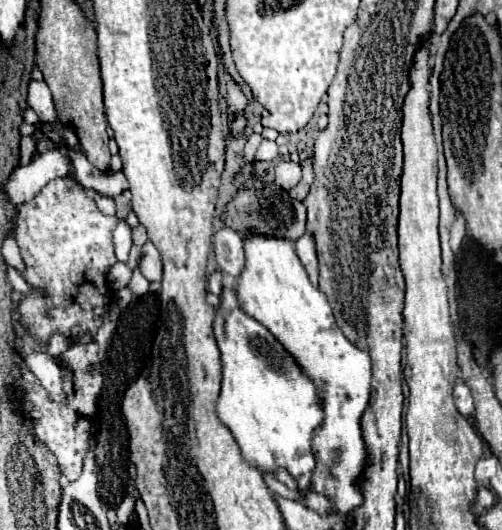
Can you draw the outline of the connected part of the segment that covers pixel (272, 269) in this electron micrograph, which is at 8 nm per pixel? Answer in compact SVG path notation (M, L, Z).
M250 232L242 236L242 240L246 266L236 280L238 304L292 352L306 376L322 388L324 422L312 436L318 460L312 490L328 496L338 512L348 514L364 500L356 488L356 476L360 476L360 468L364 468L364 440L358 420L370 398L370 356L342 334L326 296L310 284L292 240L258 232Z

